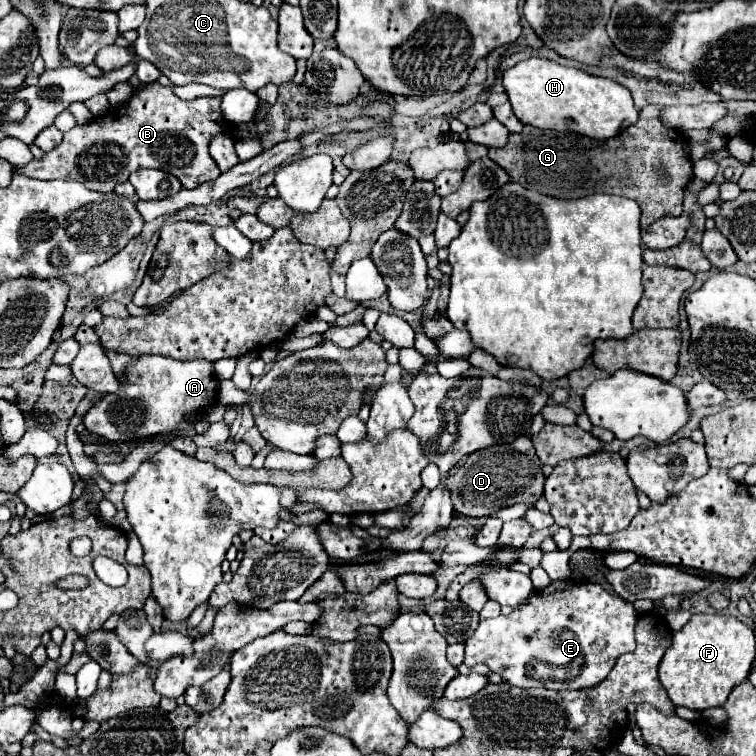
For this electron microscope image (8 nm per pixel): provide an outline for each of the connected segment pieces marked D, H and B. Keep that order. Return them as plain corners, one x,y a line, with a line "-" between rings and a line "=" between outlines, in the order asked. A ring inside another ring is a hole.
523,436
511,442
509,448
495,444
491,448
469,454
467,460
447,478
445,486
451,492
455,512
477,518
521,502
535,506
535,502
543,496
543,482
545,476
541,472
541,462
535,454
533,442
529,436
=
529,58
505,70
503,86
517,120
539,130
577,132
595,140
607,140
637,122
637,108
625,86
545,58
=
159,82
145,84
129,102
111,108
103,118
73,126
63,142
47,152
43,160
33,160
23,168
15,168
15,172
39,180
77,180
89,190
113,192
113,188
125,182
131,172
139,168
157,168
177,176
183,188
199,186
221,174
209,154
211,138
231,132
219,110
219,102
219,98
181,100
171,88
161,86

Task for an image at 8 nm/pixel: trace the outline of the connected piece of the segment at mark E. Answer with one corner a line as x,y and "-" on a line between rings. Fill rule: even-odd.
561,580
551,582
547,588
537,590
529,604
515,608
509,616
481,620
475,634
465,642
465,664
485,664
497,672
505,682
519,688
547,688
547,690
583,690
597,686
607,678
615,660
635,650
635,622
637,610
623,598
607,592
593,582

